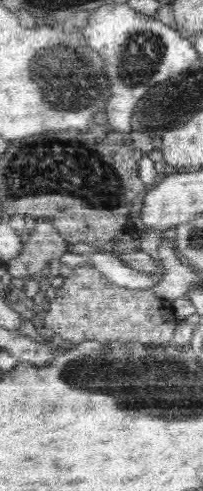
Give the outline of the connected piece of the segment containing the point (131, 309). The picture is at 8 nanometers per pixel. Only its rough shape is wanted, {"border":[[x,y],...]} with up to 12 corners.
{"border":[[92,266],[56,290],[45,333],[82,344],[172,344],[177,317],[152,290]]}

